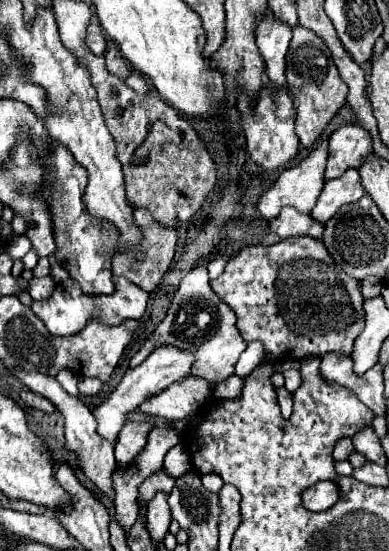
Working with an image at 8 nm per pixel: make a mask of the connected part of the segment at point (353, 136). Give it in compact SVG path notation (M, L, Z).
M357 122L339 126L329 138L329 160L325 178L337 178L347 168L359 168L373 154L371 134Z

